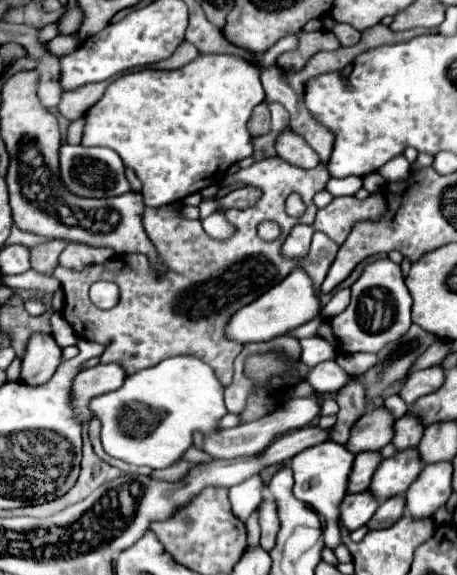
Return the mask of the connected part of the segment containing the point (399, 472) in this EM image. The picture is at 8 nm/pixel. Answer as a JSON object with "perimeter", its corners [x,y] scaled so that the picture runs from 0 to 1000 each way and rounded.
{"perimeter":[[[888,779],[880,786],[867,786],[862,793],[836,800],[805,852],[814,852],[832,870],[849,870],[867,859],[880,863],[915,831],[923,814],[928,803],[915,790],[915,779]]]}

